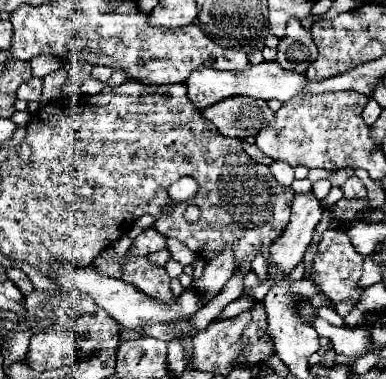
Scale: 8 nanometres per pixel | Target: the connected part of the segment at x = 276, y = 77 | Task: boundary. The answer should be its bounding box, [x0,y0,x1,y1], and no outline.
[186,62,308,110]

